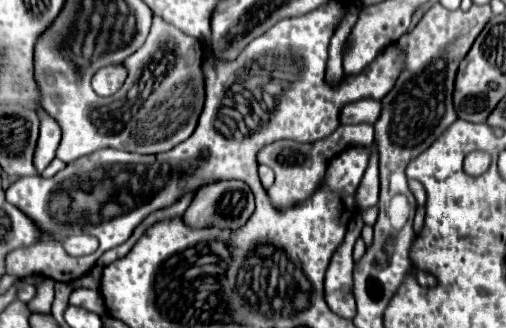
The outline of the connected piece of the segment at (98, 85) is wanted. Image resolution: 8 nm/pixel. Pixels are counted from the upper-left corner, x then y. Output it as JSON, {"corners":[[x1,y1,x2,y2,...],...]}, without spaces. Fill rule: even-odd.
{"corners":[[124,64,100,68,96,76,92,76,92,88,100,96,112,96,122,88,126,76,128,76,128,70,124,68]]}

